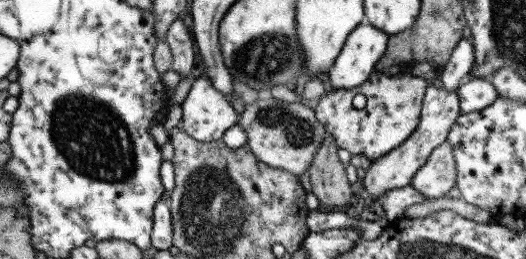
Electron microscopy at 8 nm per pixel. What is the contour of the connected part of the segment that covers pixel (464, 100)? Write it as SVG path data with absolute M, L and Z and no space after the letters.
M471 78L461 84L458 92L460 112L463 114L486 109L499 96L493 84L488 79L481 78Z

